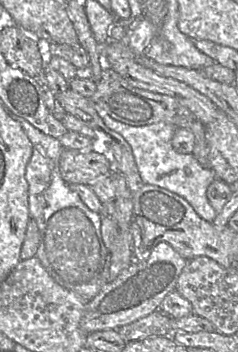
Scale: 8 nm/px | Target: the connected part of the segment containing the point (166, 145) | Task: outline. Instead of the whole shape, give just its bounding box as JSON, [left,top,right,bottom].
[98,110,217,223]

